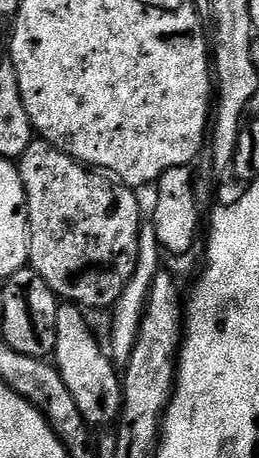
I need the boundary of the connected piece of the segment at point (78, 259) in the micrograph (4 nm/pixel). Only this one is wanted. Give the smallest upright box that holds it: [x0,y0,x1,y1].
[17,139,141,311]

